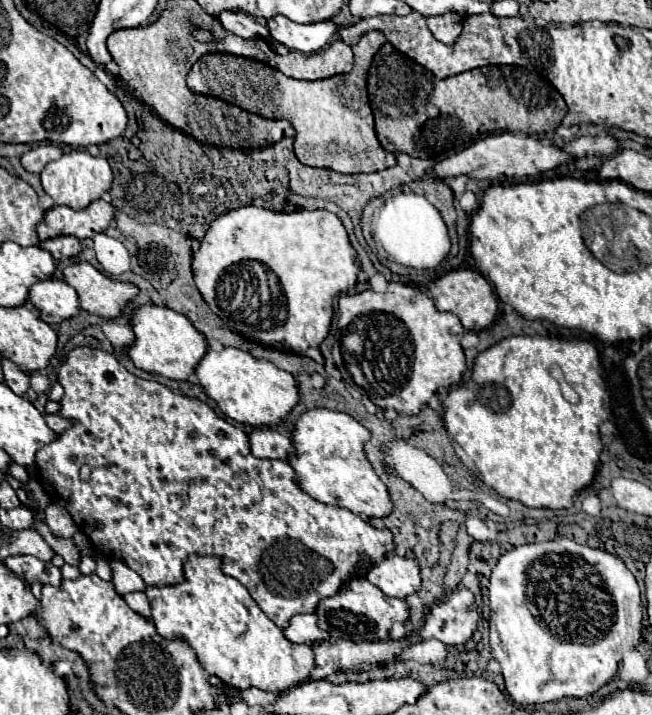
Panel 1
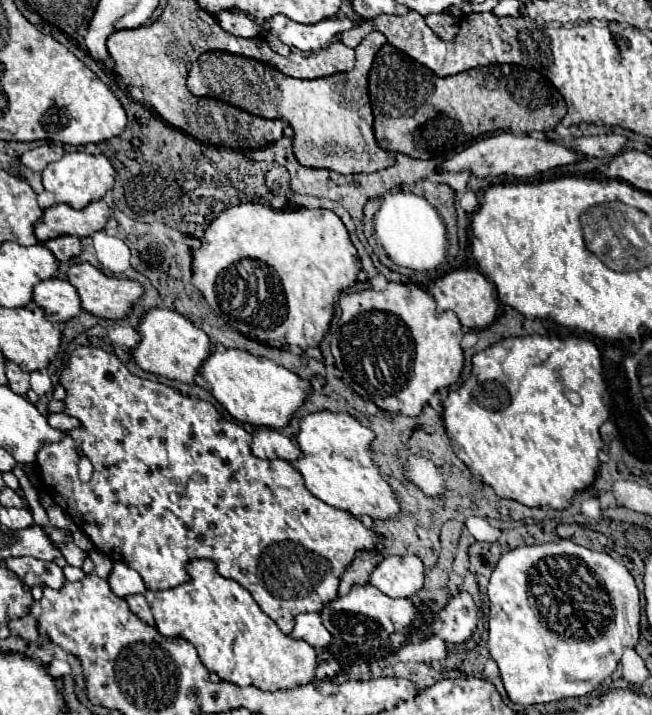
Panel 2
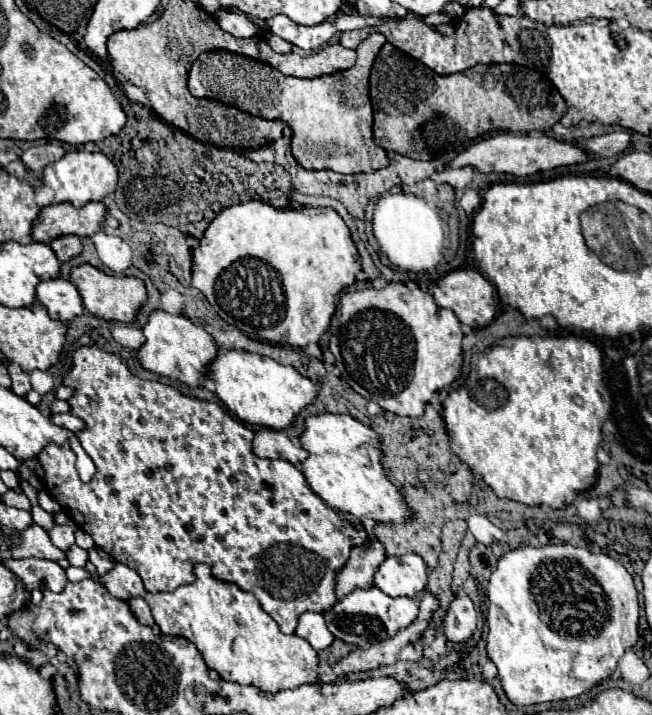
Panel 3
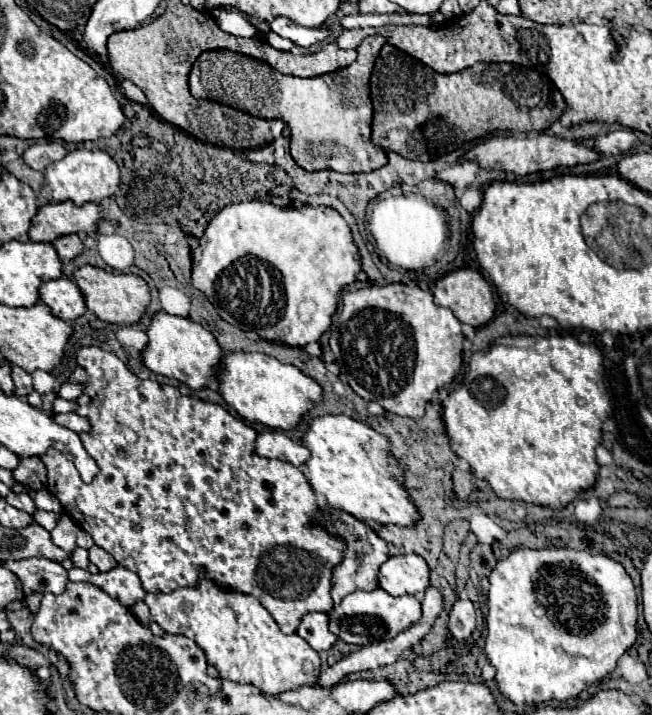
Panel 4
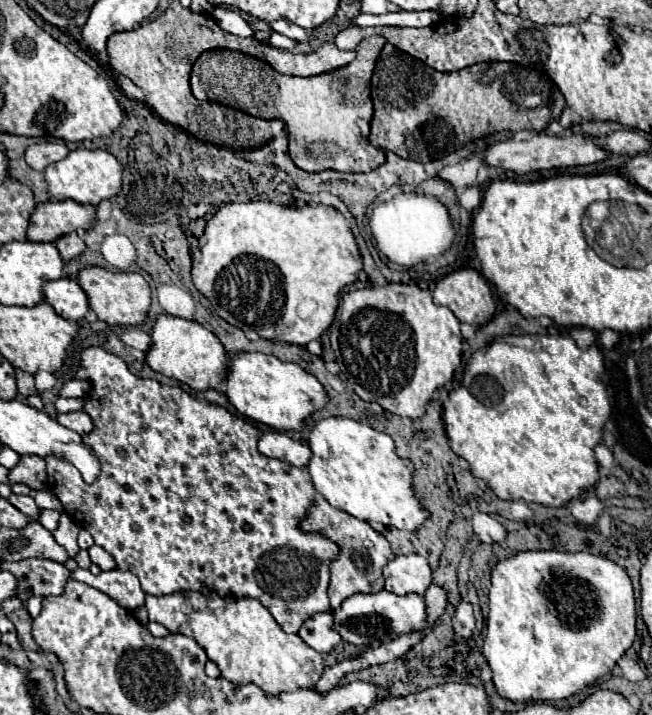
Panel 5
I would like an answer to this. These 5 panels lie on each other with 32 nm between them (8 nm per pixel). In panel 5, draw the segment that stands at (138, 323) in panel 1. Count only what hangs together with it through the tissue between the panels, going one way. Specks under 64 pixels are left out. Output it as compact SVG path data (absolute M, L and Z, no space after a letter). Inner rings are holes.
M160 314L156 318L156 324L150 336L152 336L154 346L152 350L148 350L146 362L152 366L152 370L164 376L176 378L188 384L196 392L218 388L226 380L226 360L230 358L222 342L202 324L190 322L178 316L170 316L170 314Z

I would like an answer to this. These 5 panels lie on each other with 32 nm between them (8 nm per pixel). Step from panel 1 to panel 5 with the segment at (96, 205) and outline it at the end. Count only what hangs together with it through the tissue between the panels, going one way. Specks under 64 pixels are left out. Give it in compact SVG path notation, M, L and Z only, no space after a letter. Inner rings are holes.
M74 200L42 202L30 216L26 238L30 242L56 242L62 234L86 232L94 220L94 206L84 206Z

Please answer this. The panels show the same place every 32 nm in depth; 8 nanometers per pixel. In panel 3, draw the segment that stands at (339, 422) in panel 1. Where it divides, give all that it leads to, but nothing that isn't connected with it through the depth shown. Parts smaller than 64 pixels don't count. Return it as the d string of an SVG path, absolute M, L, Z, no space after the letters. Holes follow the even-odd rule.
M320 414L320 416L310 416L306 420L306 430L300 436L302 448L310 452L310 458L302 462L302 474L306 476L308 486L312 488L314 494L318 494L330 508L348 512L354 518L372 518L376 522L408 522L412 516L412 510L406 506L404 494L390 482L390 478L384 472L382 466L382 440L380 436L370 428L364 426L362 422L354 420L348 414Z

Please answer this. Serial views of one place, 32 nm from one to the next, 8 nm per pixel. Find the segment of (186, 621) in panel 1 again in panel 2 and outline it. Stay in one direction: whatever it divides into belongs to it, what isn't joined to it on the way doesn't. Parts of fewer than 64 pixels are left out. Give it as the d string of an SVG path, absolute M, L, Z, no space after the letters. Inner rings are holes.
M192 560L188 566L188 574L192 576L192 580L178 586L176 590L146 592L146 600L156 620L156 628L162 636L178 636L192 642L208 672L216 672L222 680L238 686L256 686L260 690L276 692L316 680L314 670L318 666L318 660L314 658L314 648L304 640L282 634L276 622L262 612L262 608L256 604L256 600L246 588L242 588L234 580L222 578L216 572L216 564L210 560Z

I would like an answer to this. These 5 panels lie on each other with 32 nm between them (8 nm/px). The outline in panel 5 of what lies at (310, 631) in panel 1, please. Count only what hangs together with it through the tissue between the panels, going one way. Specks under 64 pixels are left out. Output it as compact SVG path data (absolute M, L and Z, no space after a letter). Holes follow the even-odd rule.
M326 612L326 614L318 614L314 620L308 620L298 636L314 650L318 652L330 652L334 650L340 642L342 642L342 636L338 636L338 632L334 632L334 616L332 612Z

